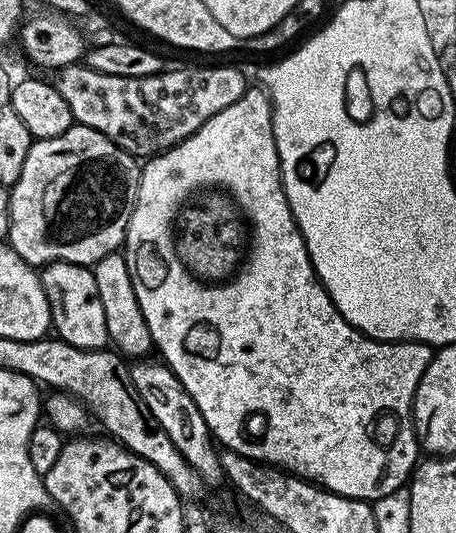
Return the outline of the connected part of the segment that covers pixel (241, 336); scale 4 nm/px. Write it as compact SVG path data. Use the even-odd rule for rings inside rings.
M246 89L244 96L235 100L231 108L223 108L219 116L211 116L199 132L187 136L187 140L178 146L170 146L153 155L141 166L137 202L125 229L123 247L127 268L131 272L131 284L135 288L139 308L143 308L143 320L147 320L156 353L162 354L158 355L175 372L183 388L187 388L191 400L195 400L199 412L203 412L209 433L224 449L296 474L298 478L330 490L332 494L341 494L344 498L382 498L387 496L387 492L402 489L418 465L419 443L413 431L413 397L435 350L424 342L381 342L377 338L368 338L337 311L331 296L313 271L307 244L287 204L281 183L281 161L273 139L273 106L264 89L256 89Z

